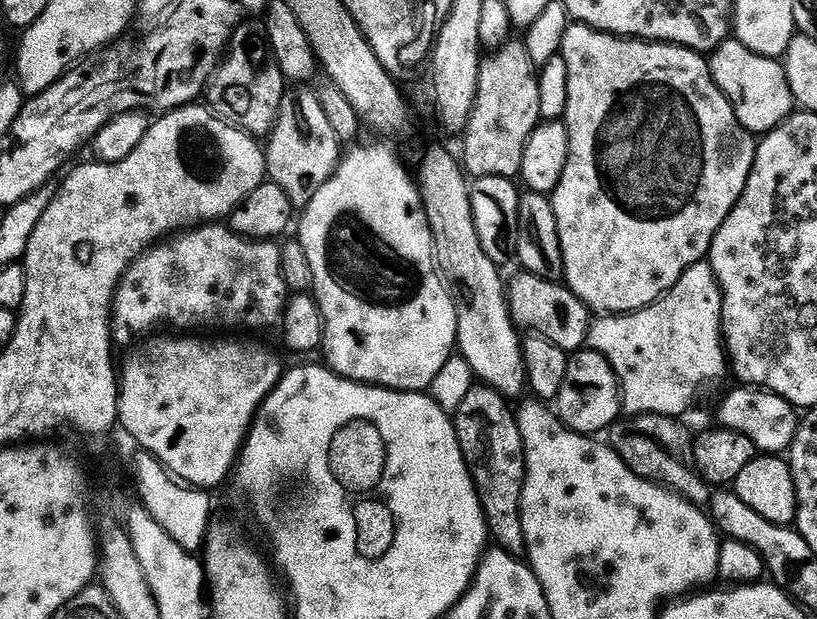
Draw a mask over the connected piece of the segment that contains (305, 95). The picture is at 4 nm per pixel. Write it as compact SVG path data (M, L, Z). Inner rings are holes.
M313 91L285 95L276 125L266 140L266 176L282 189L292 205L302 210L326 186L342 159L340 151L340 139L326 122L319 95Z

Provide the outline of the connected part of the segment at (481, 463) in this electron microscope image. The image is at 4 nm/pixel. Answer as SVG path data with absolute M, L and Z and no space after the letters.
M480 382L470 389L456 410L456 412L470 412L468 416L472 416L476 422L476 446L474 444L460 446L460 449L466 450L464 461L468 473L472 475L484 511L484 520L488 523L488 528L494 528L494 534L498 524L520 520L520 499L526 474L522 434L518 430L513 405L508 405L504 400L507 400L505 393L497 392L496 389Z

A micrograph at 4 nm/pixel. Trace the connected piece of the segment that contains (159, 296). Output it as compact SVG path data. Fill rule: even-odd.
M196 226L183 234L173 235L134 261L116 288L115 323L136 330L150 328L154 324L173 324L176 330L200 330L196 328L204 328L207 324L268 328L275 319L277 321L290 294L284 280L281 247L274 242L257 242L242 237L228 226L216 227L220 226Z

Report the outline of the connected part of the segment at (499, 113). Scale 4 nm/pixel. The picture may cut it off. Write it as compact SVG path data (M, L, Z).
M509 39L490 58L490 60L485 59L480 65L476 101L468 119L468 126L462 133L462 139L464 139L462 167L465 173L472 178L493 176L494 178L506 178L515 181L522 170L522 158L526 150L526 142L536 125L541 123L540 82L532 61L528 59L528 51L524 49L523 43L519 39Z

